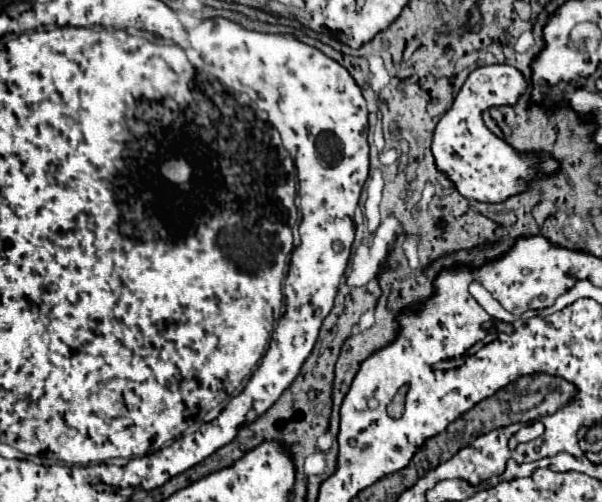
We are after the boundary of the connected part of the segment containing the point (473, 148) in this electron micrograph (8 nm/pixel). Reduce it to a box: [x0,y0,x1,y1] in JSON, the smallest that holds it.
[432,65,560,203]

